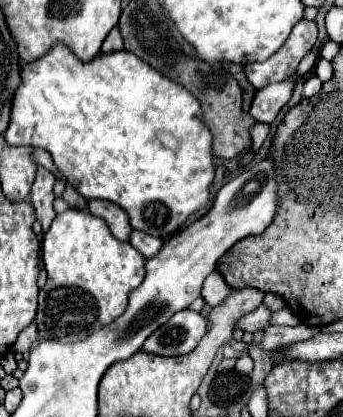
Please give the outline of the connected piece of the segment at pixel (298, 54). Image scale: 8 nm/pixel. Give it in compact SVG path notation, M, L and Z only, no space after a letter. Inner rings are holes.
M300 19L292 29L290 37L286 39L286 43L278 49L278 53L274 53L270 59L262 63L250 63L244 67L248 81L256 89L262 89L270 83L288 79L292 73L296 73L302 57L314 47L316 37L318 37L316 23Z

